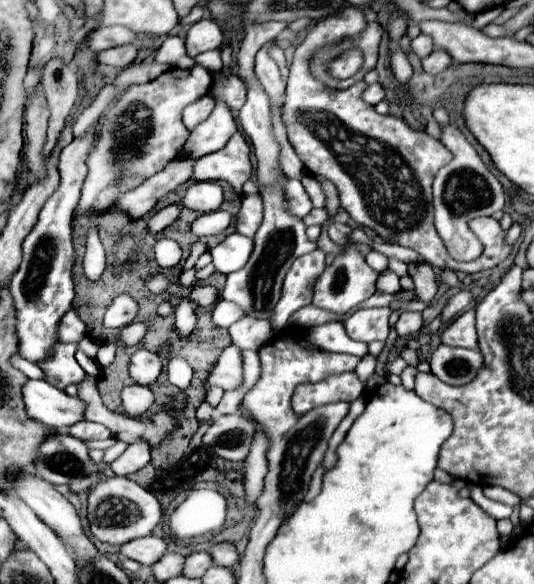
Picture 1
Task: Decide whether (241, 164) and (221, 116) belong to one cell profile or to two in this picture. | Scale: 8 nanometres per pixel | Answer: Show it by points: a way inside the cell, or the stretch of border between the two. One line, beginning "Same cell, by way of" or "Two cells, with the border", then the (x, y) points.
Two cells, with the border (196, 159), (221, 150), (228, 143), (228, 140), (240, 130)

